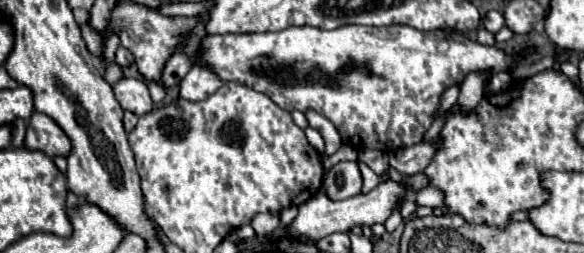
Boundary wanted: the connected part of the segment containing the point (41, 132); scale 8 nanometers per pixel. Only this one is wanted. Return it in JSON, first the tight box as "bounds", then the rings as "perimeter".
{"bounds":[26,112,70,156],"perimeter":[[[34,112],[28,130],[26,130],[26,144],[30,150],[44,152],[46,156],[70,156],[70,138],[62,132],[62,128],[46,114]]]}

